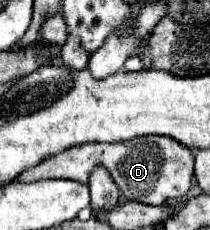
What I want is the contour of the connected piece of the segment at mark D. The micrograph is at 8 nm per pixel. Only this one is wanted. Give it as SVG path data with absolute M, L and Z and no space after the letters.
M160 135L136 137L122 143L82 143L56 153L54 157L42 159L32 169L26 169L16 177L18 183L30 183L38 179L72 179L88 183L88 177L96 165L104 165L118 189L130 201L140 201L146 205L162 205L166 199L184 197L194 179L194 153L178 141Z

